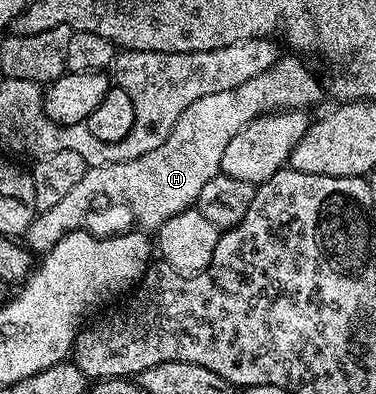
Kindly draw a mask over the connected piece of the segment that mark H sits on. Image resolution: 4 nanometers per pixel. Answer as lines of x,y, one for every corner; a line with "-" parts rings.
295,55
280,56
273,67
241,83
241,87
233,87
229,91
217,91
213,95
197,99
197,103
189,103
181,119
177,119
169,139
165,139
161,147
125,163
90,166
80,182
65,195
64,199
61,199
56,206
42,210
29,225
25,234
28,250
33,253
37,251
36,254
39,255
50,252
63,237
84,226
84,219
93,208
99,209
109,204
127,205
132,211
134,220
139,225
143,224
144,226
140,226
147,231
158,230
159,226
173,219
173,215
192,208
199,200
201,187
205,187
205,183
209,183
209,179
213,179
221,171
221,159
225,155
225,147
229,147
229,139
233,139
237,131
244,129
253,118
261,117
268,111
307,111
310,110
310,105
317,104
322,97
325,97
325,89
320,78
318,81
311,74
310,67
303,61
306,60

